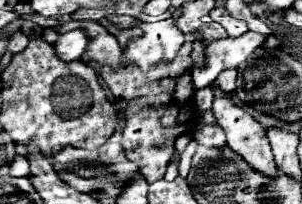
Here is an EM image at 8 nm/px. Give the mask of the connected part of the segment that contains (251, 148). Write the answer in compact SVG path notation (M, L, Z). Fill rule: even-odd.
M213 87L213 93L215 93L215 99L213 99L211 109L213 109L215 117L217 117L217 123L223 127L223 131L227 135L229 149L235 151L237 155L241 155L253 169L257 169L265 177L277 177L277 167L275 167L275 161L273 161L271 145L269 145L269 141L265 137L265 129L243 107L237 107L231 99L227 99L221 89Z

